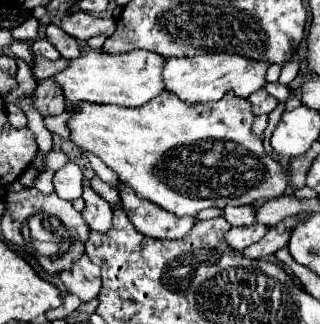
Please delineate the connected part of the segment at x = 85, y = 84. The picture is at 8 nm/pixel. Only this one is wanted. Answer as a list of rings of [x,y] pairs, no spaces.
[[[88,51],[76,59],[68,61],[68,67],[56,75],[52,75],[54,83],[60,85],[62,95],[68,107],[78,109],[80,103],[114,103],[122,107],[140,107],[150,99],[164,93],[162,83],[162,65],[164,59],[158,53],[150,51],[132,51],[120,55],[108,55],[98,51]]]

